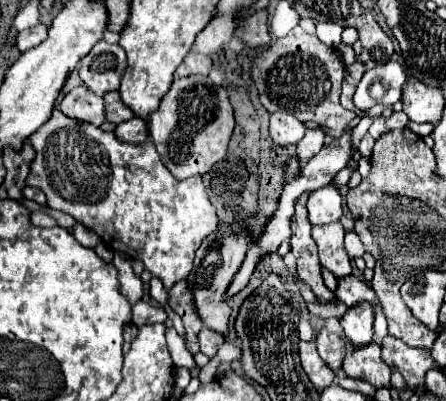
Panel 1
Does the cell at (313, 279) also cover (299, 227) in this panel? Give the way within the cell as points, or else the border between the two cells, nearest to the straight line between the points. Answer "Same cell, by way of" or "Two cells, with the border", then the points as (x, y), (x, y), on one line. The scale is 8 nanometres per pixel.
Same cell, by way of (314, 275), (309, 262)

